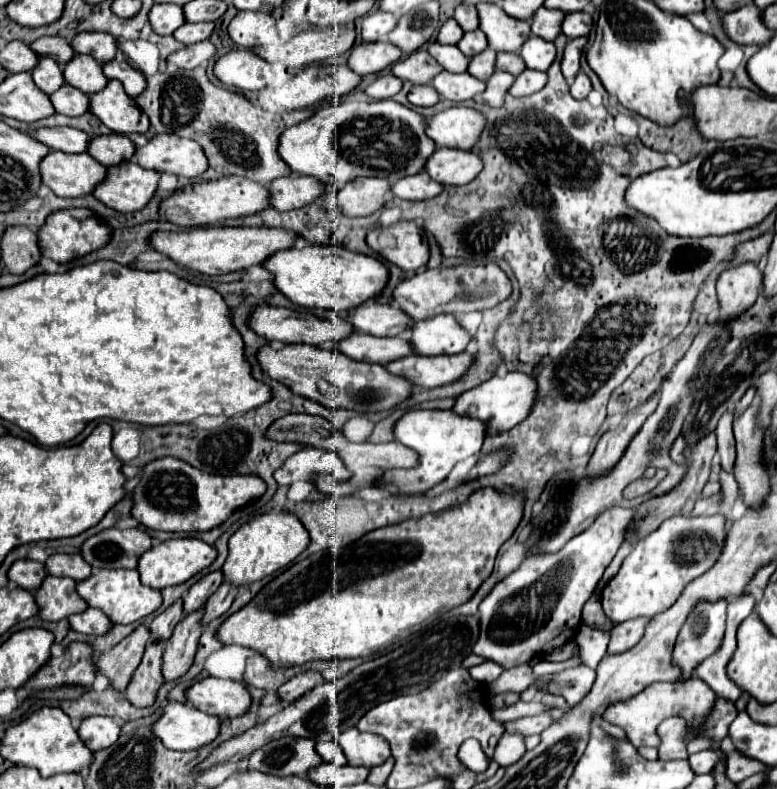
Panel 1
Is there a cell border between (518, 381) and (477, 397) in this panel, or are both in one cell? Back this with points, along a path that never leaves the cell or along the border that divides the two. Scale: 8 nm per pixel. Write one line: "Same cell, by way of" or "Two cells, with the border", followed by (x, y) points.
Same cell, by way of (498, 397)

